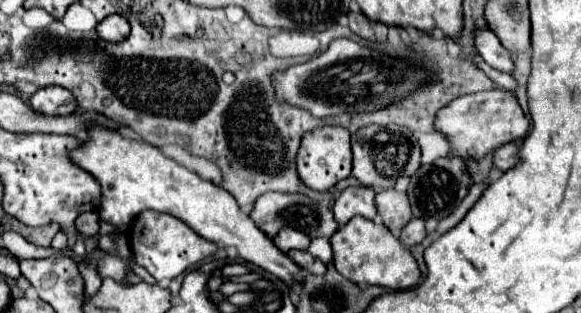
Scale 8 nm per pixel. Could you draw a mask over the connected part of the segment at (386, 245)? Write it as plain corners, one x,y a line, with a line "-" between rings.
353,218
331,236
331,246
337,272
359,286
377,284
387,290
407,290
413,288
421,278
411,252
383,224
375,224
365,218

